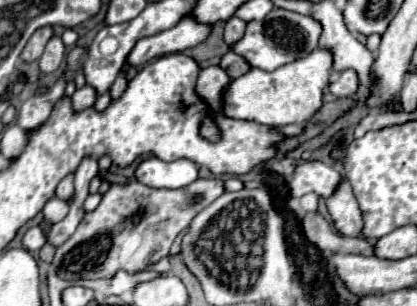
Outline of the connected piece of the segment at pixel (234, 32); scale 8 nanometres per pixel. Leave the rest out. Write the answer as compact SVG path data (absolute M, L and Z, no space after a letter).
M232 16L226 22L226 30L224 30L224 42L228 46L234 46L234 42L238 42L238 38L242 38L242 34L246 32L246 22L242 22L240 18Z

